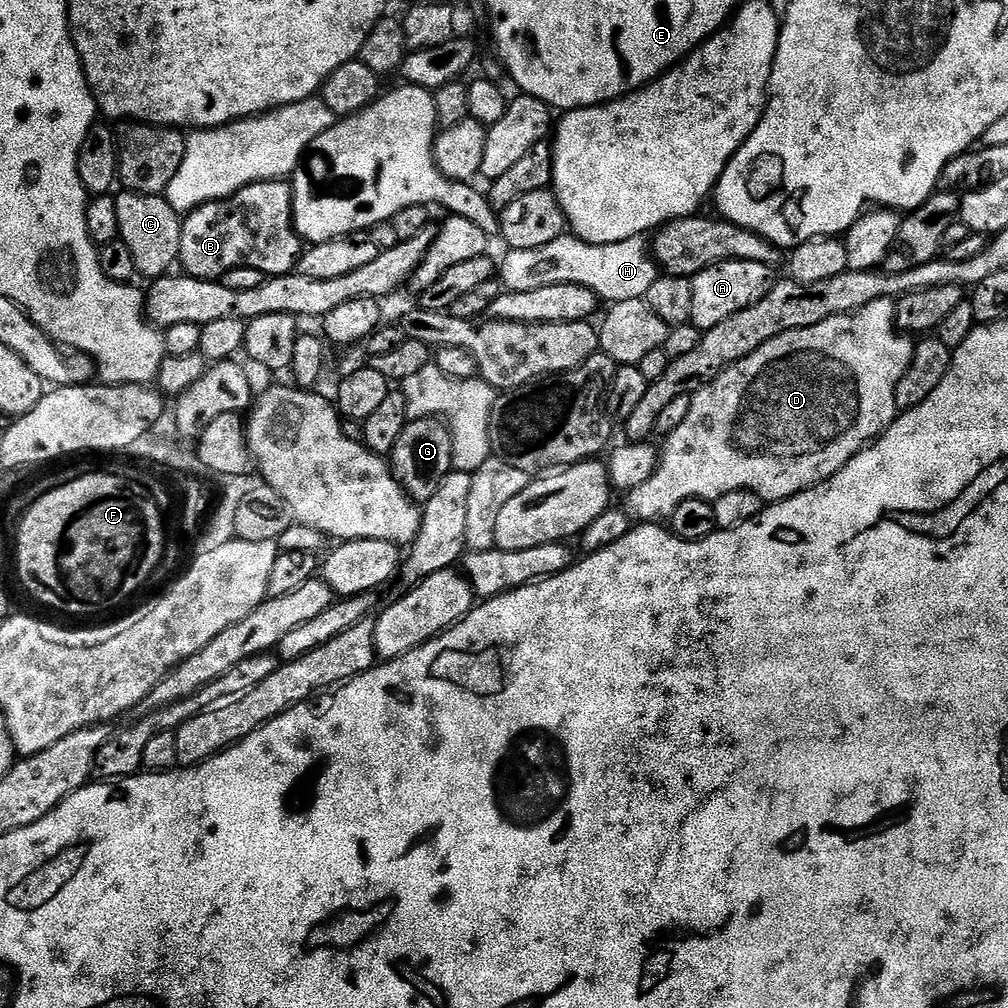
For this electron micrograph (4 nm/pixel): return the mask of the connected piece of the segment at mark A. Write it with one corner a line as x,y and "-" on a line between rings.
727,260
714,266
706,266
698,275
691,277
694,294
690,298
690,314
692,325
701,334
709,332
718,322
726,322
738,310
746,310
746,306
754,306
754,302
762,302
766,294
776,285
777,269
771,264
762,262
746,262
745,260

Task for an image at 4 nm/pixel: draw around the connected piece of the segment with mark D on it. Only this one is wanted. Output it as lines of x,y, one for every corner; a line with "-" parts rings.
892,298
870,302
856,312
849,312
847,316
832,316
826,322
818,322
818,326
806,326
776,336
758,350
754,350
754,354
725,368
707,384
703,384
697,392
691,393
690,414
686,414
682,426
678,426
678,430
674,430
663,441
664,452
662,448
656,461
656,469
650,474
650,478
646,478
646,482
642,482
642,486
638,486
633,492
627,493
627,511
640,522
664,522
672,517
674,510
678,510
682,502
690,498
715,502
730,490
750,490
766,502
775,502
826,482
831,476
838,474
838,470
842,470
842,466
846,466
850,458
854,458
863,448
877,440
896,421
896,387
902,374
906,374
910,366
913,347
913,337
901,332
896,326
896,300

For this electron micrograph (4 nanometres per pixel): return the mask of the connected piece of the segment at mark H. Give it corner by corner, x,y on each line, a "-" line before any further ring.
565,234
554,238
554,242
546,242
546,246
538,246
538,250
508,250
505,253
504,261
498,264
498,276
510,292
542,290
542,286
555,284
581,284
594,290
601,301
613,305
645,299
658,275
658,265
644,236
613,244
591,244

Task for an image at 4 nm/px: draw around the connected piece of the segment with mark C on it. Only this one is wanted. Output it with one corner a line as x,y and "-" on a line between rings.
121,191
116,196
118,206
118,230
120,239
130,246
134,262
138,262
140,276
159,278
167,276
177,267
182,242
181,213
175,212
163,195
151,196
142,192

